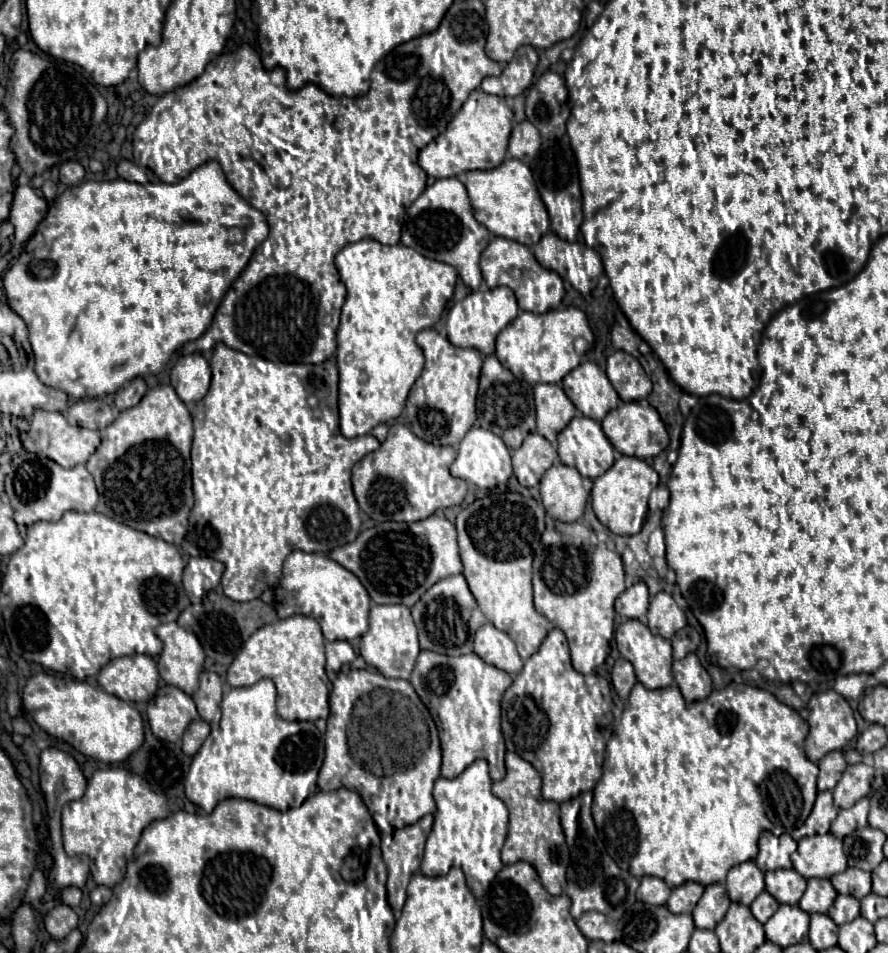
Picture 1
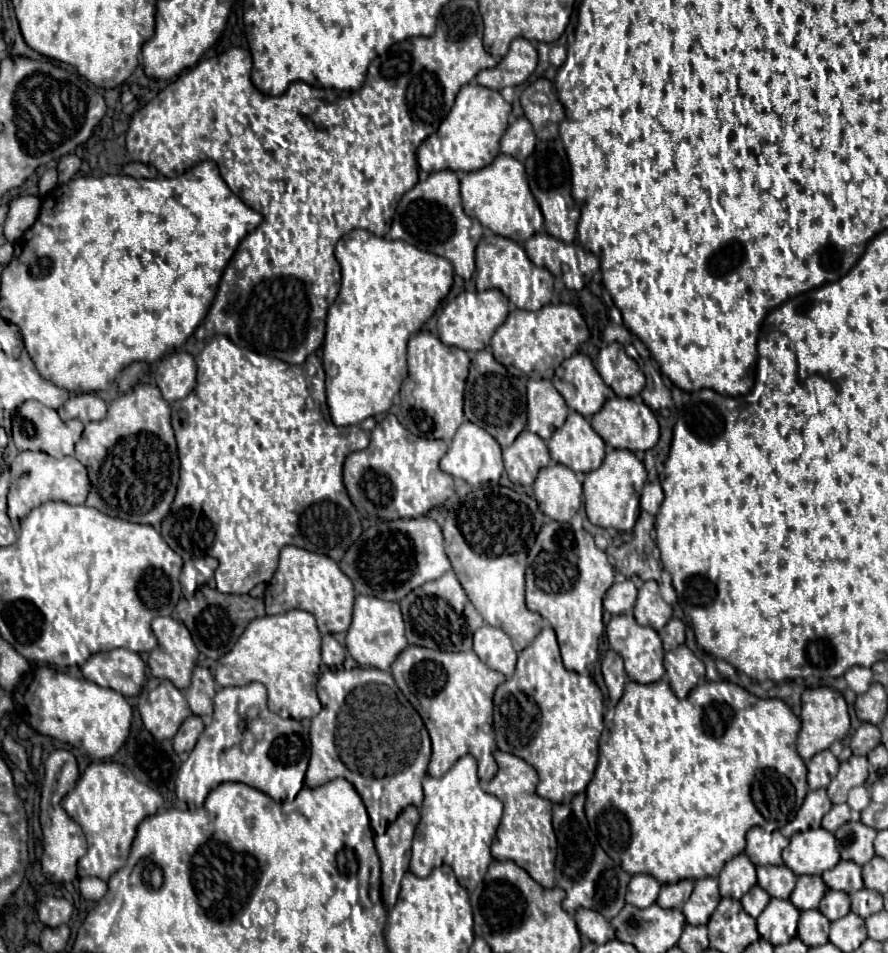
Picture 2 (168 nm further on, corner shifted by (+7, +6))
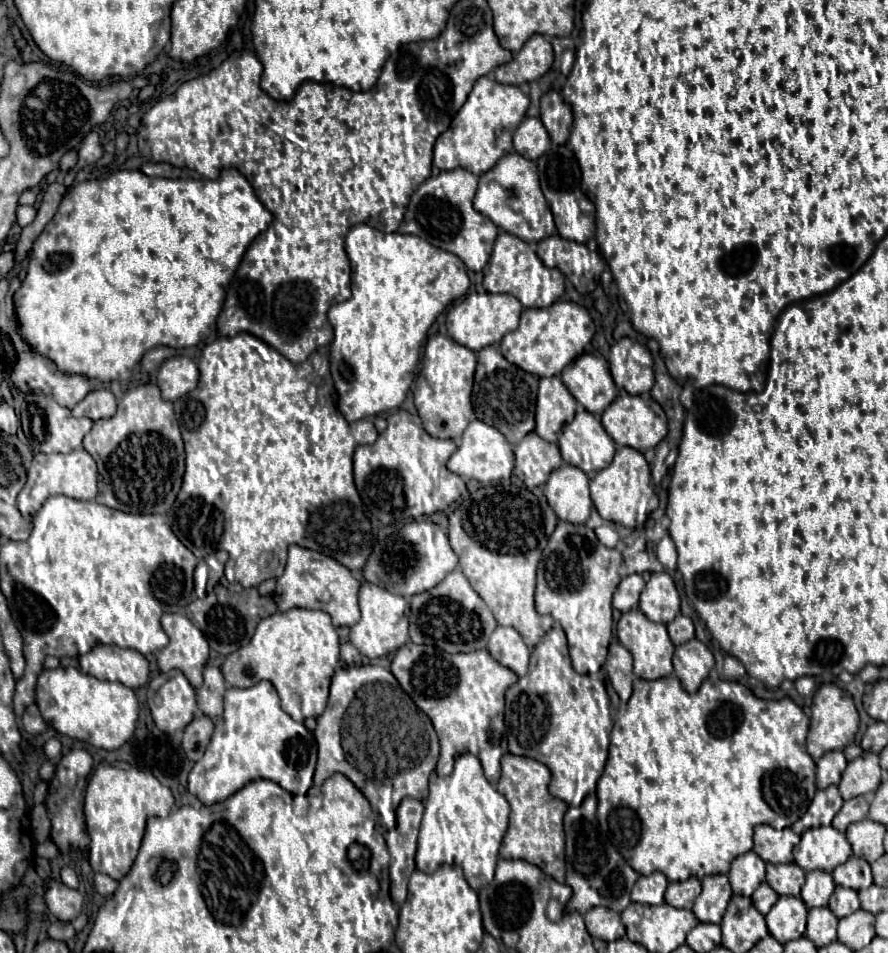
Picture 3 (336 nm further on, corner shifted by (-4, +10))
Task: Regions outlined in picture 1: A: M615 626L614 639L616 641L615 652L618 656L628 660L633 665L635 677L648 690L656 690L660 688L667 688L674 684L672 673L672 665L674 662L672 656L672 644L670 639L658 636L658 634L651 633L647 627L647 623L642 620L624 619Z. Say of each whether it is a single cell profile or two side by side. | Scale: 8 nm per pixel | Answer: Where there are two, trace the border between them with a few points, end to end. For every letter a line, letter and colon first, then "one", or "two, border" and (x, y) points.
A: one

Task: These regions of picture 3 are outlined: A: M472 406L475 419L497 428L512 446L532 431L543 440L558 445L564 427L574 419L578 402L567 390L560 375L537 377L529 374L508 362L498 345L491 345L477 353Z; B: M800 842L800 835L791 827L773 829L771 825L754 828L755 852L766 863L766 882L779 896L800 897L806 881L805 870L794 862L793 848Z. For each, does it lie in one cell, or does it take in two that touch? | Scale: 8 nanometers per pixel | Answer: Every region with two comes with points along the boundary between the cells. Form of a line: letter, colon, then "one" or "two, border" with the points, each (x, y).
A: two, border (540, 377), (536, 387), (533, 411), (534, 430)
B: two, border (793, 862), (773, 863), (768, 861), (766, 863)

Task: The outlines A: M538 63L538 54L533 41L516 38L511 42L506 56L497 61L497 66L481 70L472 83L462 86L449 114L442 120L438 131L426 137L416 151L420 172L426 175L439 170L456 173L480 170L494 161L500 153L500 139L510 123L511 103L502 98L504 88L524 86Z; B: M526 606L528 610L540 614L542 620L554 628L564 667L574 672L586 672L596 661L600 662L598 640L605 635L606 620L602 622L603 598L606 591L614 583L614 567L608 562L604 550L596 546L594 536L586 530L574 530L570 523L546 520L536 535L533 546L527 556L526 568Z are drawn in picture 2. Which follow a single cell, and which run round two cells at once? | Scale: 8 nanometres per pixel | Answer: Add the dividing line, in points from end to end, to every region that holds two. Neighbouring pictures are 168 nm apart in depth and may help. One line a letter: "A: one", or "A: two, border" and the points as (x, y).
A: two, border (473, 80), (479, 85), (502, 92)
B: one

